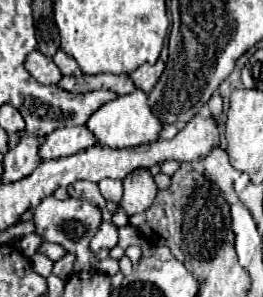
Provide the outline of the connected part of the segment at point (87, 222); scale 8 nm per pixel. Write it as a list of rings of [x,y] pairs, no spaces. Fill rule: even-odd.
[[[46,197],[40,205],[32,207],[32,221],[34,221],[34,227],[36,227],[36,233],[50,241],[50,243],[58,243],[62,245],[66,251],[72,251],[76,253],[76,265],[74,265],[74,271],[82,271],[82,269],[96,269],[98,265],[98,259],[94,253],[88,251],[88,243],[92,239],[92,235],[96,233],[98,229],[98,221],[102,221],[102,215],[98,211],[96,205],[88,203],[88,201],[82,201],[82,199],[76,199],[76,197],[68,197],[64,201],[56,199],[56,197]]]

